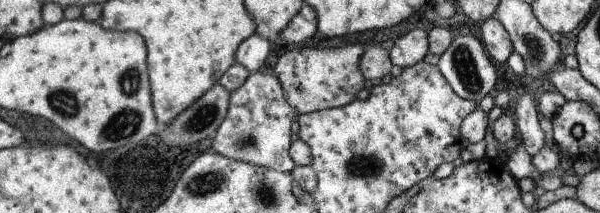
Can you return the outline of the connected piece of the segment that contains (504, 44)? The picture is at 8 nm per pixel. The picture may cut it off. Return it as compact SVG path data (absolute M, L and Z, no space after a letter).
M491 17L481 23L480 41L486 52L499 63L507 62L507 58L514 51L510 35L497 17Z

